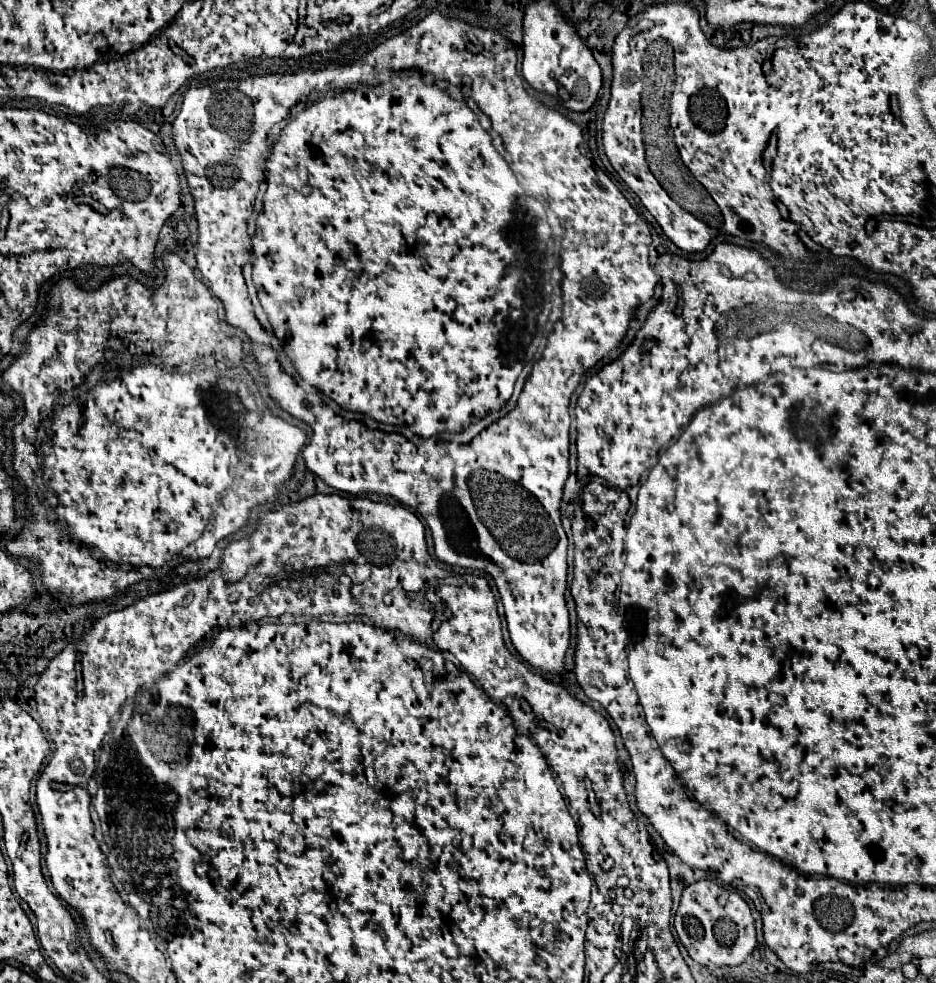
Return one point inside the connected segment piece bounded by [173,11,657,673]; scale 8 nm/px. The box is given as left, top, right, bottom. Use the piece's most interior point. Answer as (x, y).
(389, 255)

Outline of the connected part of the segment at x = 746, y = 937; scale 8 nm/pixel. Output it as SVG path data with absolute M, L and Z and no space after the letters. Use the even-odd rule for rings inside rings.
M707 879L685 887L679 909L675 913L675 931L689 957L701 965L741 965L757 945L749 905L735 891L727 891L725 887Z

